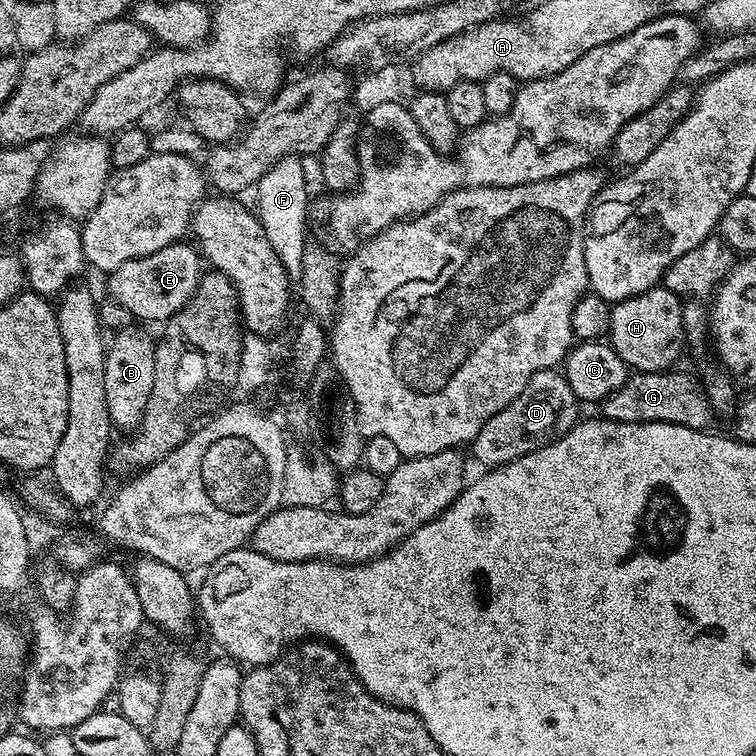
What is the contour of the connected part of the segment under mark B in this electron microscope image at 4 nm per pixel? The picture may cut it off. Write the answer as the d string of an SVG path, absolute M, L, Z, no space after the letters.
M125 326L111 337L106 348L106 366L104 381L106 382L106 410L110 414L113 425L117 429L139 429L142 414L150 402L150 394L158 382L156 371L156 344L144 332L135 326Z

